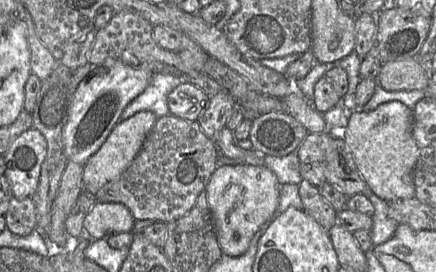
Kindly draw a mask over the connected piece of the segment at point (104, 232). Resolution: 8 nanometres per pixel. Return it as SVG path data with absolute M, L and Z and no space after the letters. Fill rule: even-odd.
M96 202L83 222L84 231L92 239L108 238L114 233L132 232L135 219L121 203Z

